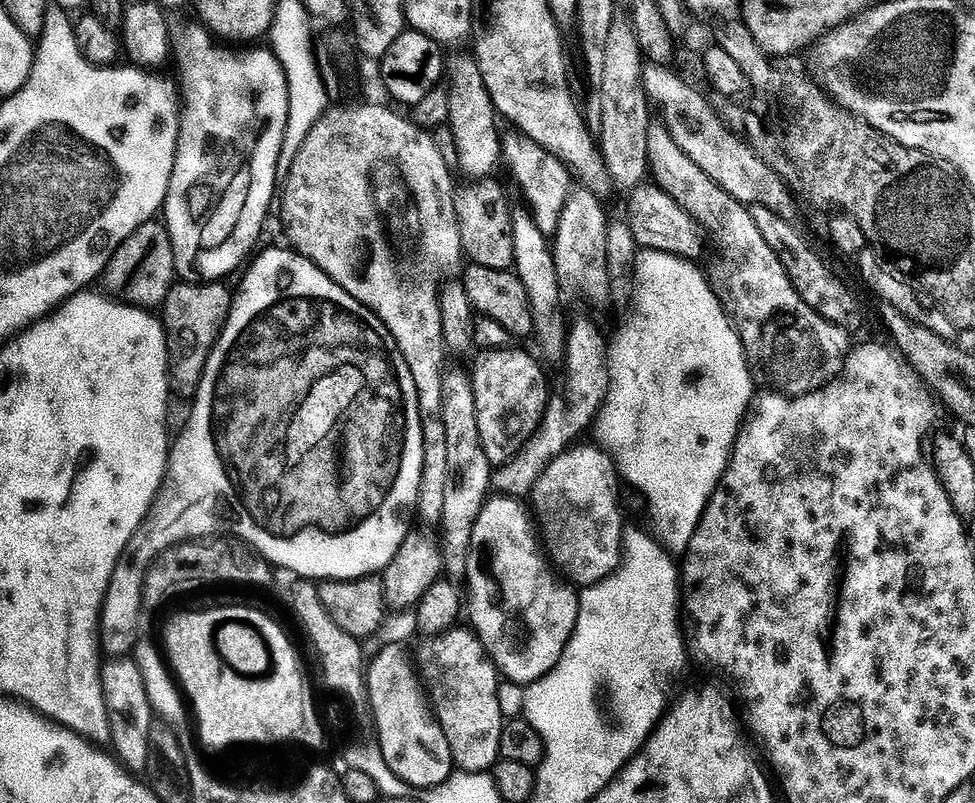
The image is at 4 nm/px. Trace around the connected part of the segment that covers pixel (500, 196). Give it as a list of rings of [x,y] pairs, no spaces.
[[[495,179],[479,181],[473,192],[461,191],[456,197],[456,213],[460,215],[460,237],[467,259],[487,268],[511,269],[515,265],[515,242],[512,233],[512,204]]]

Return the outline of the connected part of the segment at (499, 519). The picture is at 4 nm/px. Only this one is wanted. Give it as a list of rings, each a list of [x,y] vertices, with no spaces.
[[[500,496],[497,500],[489,499],[473,528],[472,545],[466,556],[468,588],[472,591],[471,627],[483,641],[488,656],[499,671],[505,677],[508,675],[514,683],[520,684],[519,686],[527,686],[541,680],[558,663],[564,653],[564,647],[572,637],[572,631],[576,629],[580,613],[577,589],[568,582],[560,588],[565,581],[557,575],[553,565],[546,559],[534,528],[522,528],[534,526],[529,509],[525,508],[508,496]]]

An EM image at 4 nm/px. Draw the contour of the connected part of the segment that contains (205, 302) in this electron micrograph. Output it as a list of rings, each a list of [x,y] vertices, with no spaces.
[[[180,282],[167,289],[168,297],[164,300],[162,319],[170,349],[170,388],[185,402],[191,401],[200,389],[210,354],[220,340],[224,323],[232,313],[234,292],[233,289],[228,289],[226,284]]]

